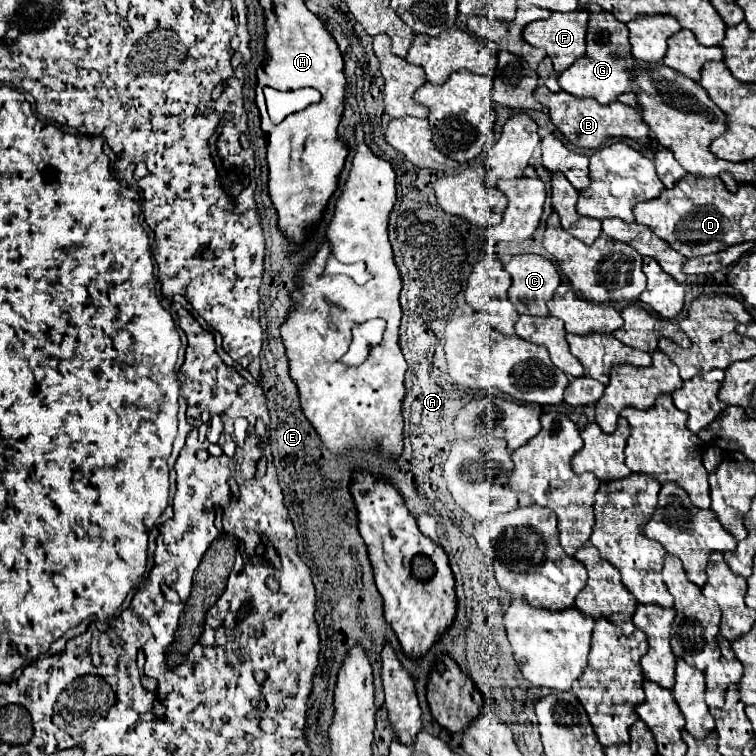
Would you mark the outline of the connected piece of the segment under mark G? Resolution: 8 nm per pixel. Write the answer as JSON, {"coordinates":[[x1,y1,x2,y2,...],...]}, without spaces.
{"coordinates":[[581,4,589,8,589,28,587,28,587,54,575,60,565,72,559,74,561,90,577,98,595,98,599,104,609,104,617,96,625,94,633,86,633,56,629,48,627,26,621,24,611,12,601,10,597,4]]}

